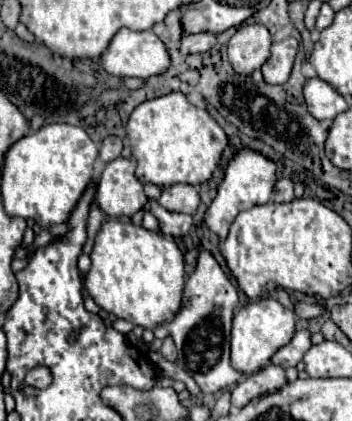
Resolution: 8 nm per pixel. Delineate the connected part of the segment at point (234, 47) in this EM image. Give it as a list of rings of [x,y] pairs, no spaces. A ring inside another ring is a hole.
[[[242,25],[228,41],[228,59],[236,73],[250,75],[270,55],[272,37],[264,25]]]

